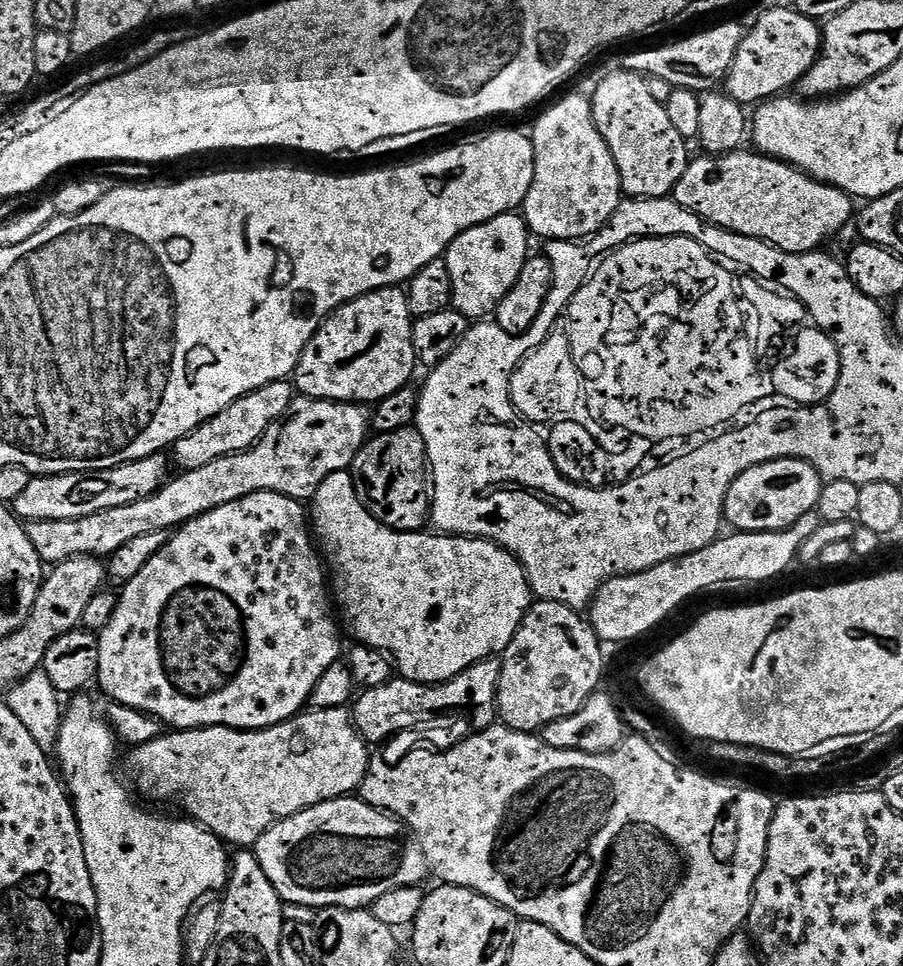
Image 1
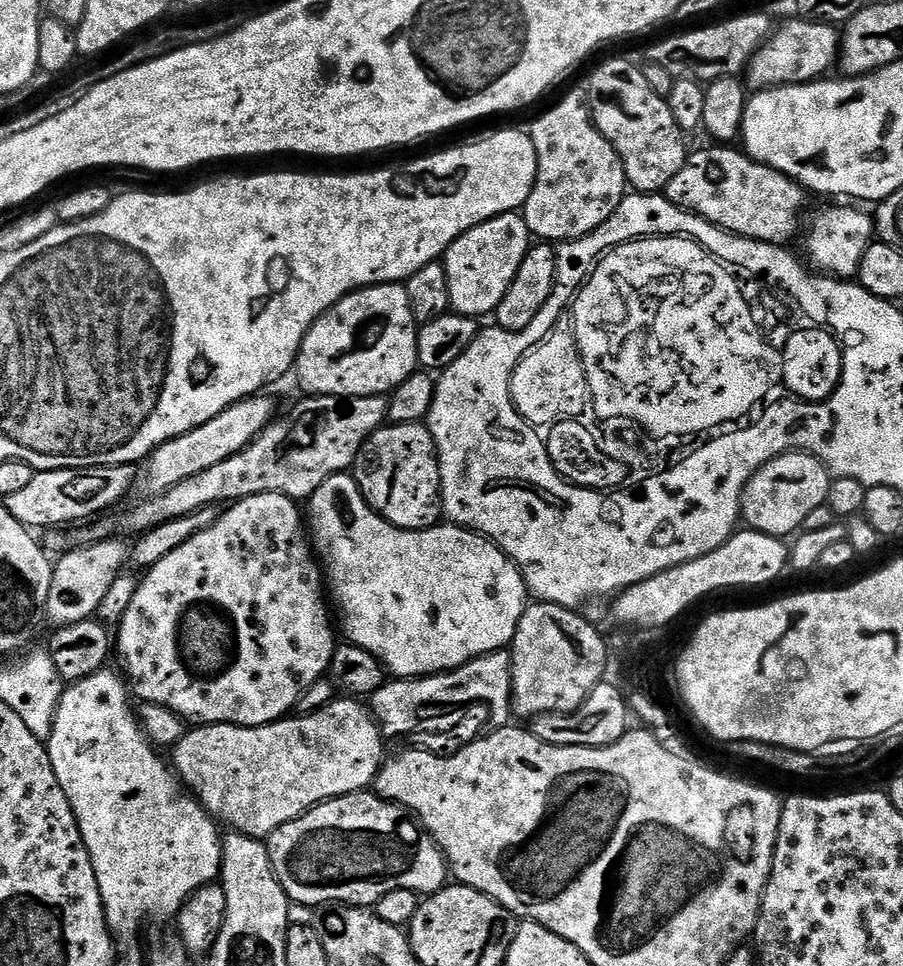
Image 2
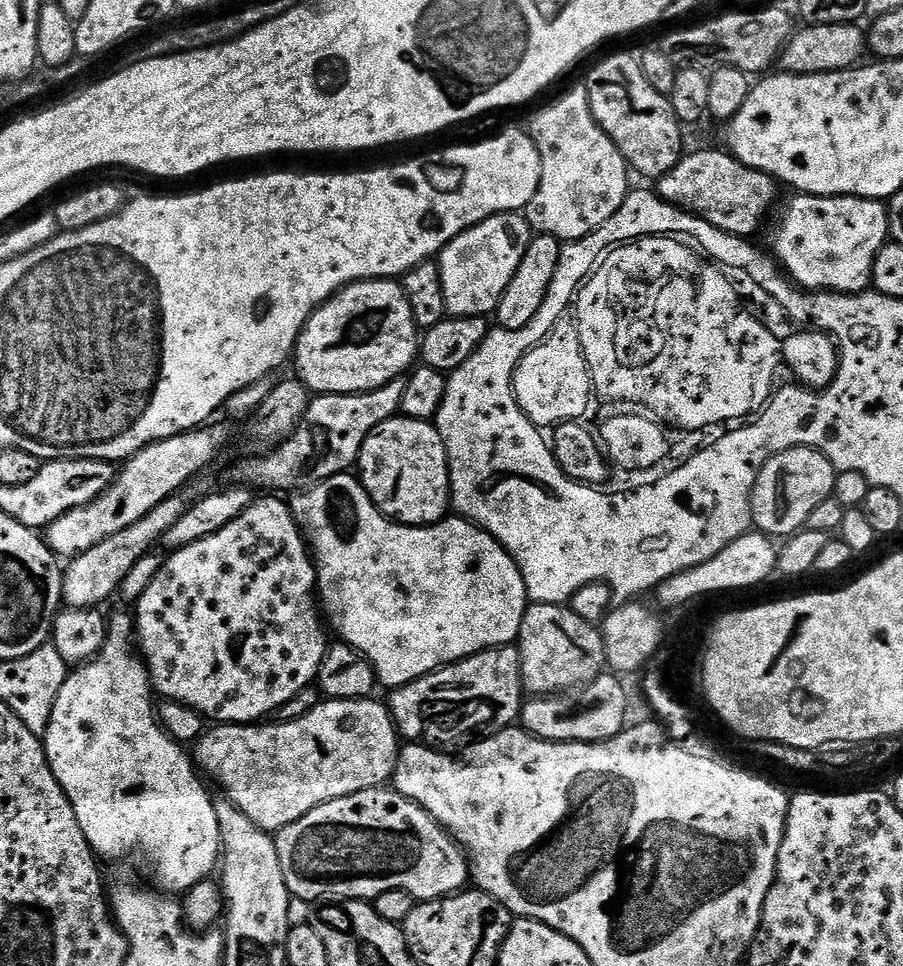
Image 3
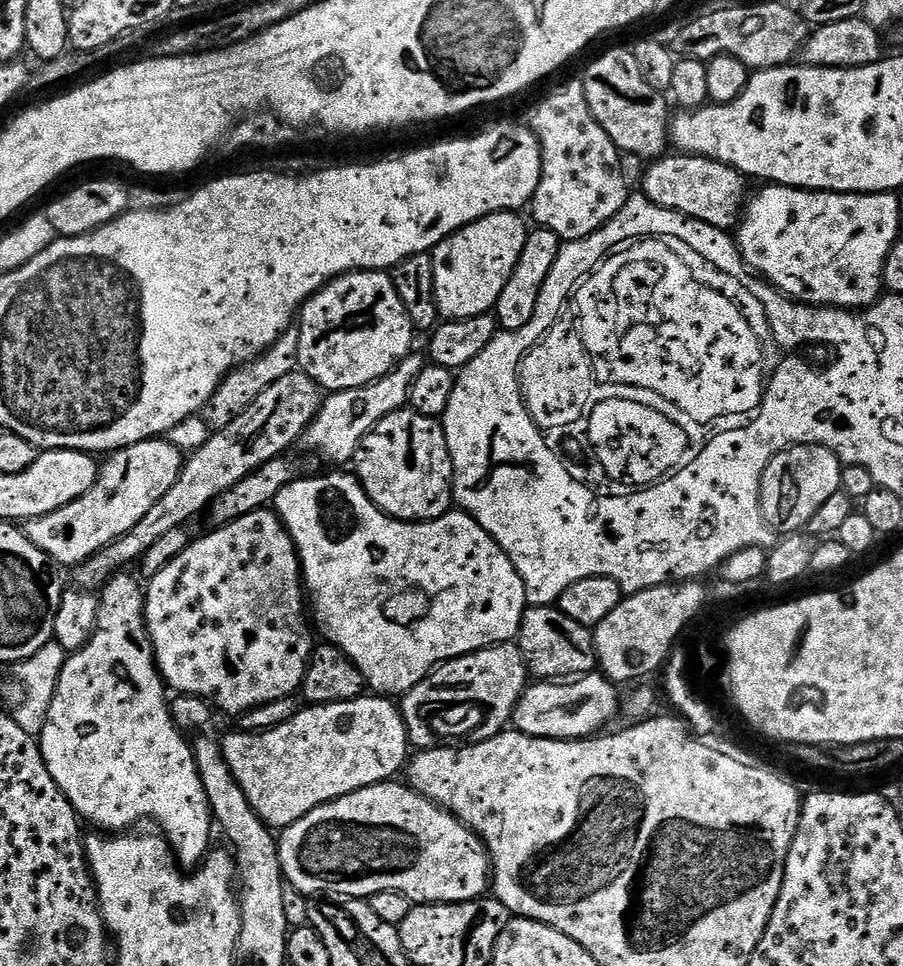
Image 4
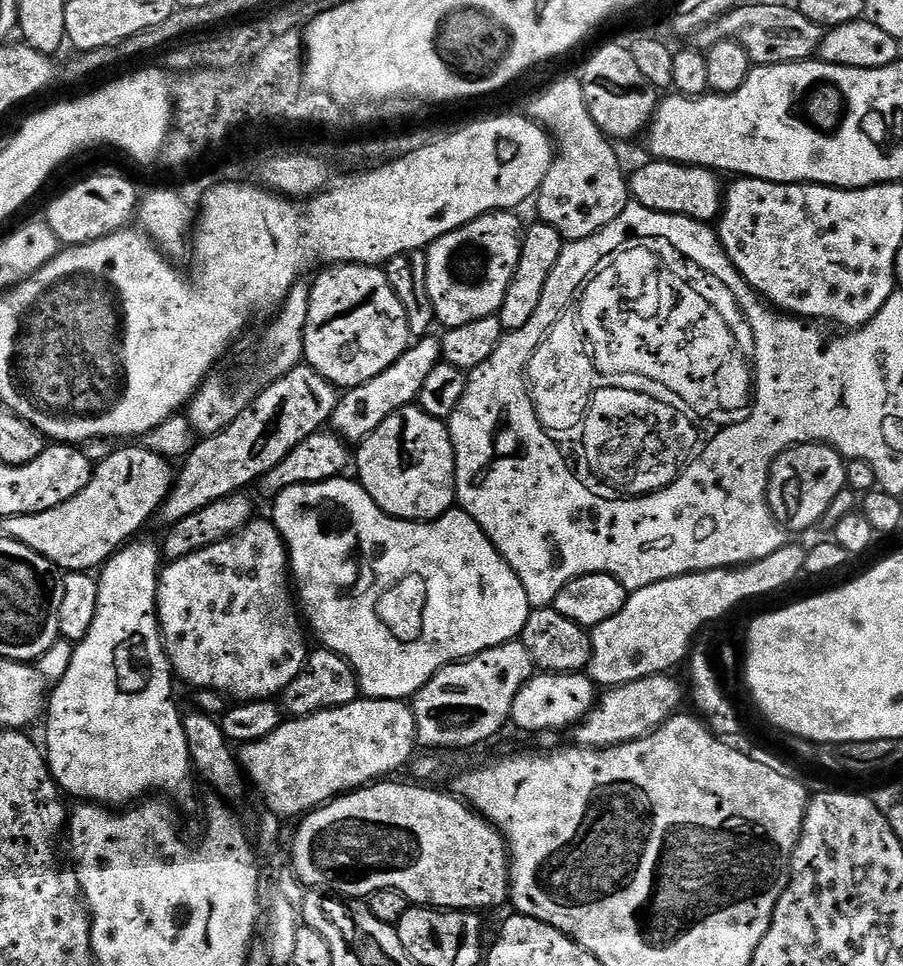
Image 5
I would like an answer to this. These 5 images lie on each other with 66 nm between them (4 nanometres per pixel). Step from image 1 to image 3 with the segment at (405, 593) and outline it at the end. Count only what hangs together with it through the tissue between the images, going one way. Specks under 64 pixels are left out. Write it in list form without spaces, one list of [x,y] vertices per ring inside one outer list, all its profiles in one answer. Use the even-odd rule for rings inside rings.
[[[352,474],[331,476],[320,481],[319,484],[311,485],[303,494],[293,495],[292,498],[293,500],[290,500],[292,515],[295,516],[300,531],[306,534],[306,543],[316,566],[319,607],[326,620],[326,615],[328,615],[327,623],[329,625],[332,623],[336,627],[336,632],[340,635],[337,637],[342,638],[343,643],[349,644],[353,650],[361,652],[368,659],[370,666],[376,671],[377,681],[383,687],[385,684],[385,689],[401,688],[426,674],[437,672],[447,664],[456,664],[459,660],[465,660],[467,656],[485,652],[488,648],[502,648],[511,645],[519,637],[524,611],[530,603],[526,582],[522,578],[519,566],[512,561],[512,555],[483,528],[478,528],[463,518],[455,518],[456,520],[445,518],[439,524],[427,526],[398,524],[377,510],[371,498],[366,494],[366,490],[360,485],[359,479]]]

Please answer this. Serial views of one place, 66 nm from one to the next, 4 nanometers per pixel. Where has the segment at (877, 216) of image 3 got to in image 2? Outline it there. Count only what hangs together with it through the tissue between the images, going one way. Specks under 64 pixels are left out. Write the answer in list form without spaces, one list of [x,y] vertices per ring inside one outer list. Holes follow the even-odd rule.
[[[852,207],[856,208],[824,208],[813,214],[809,224],[807,221],[803,255],[815,271],[837,278],[852,278],[859,273],[862,258],[874,242],[874,220],[860,209],[863,207]]]

